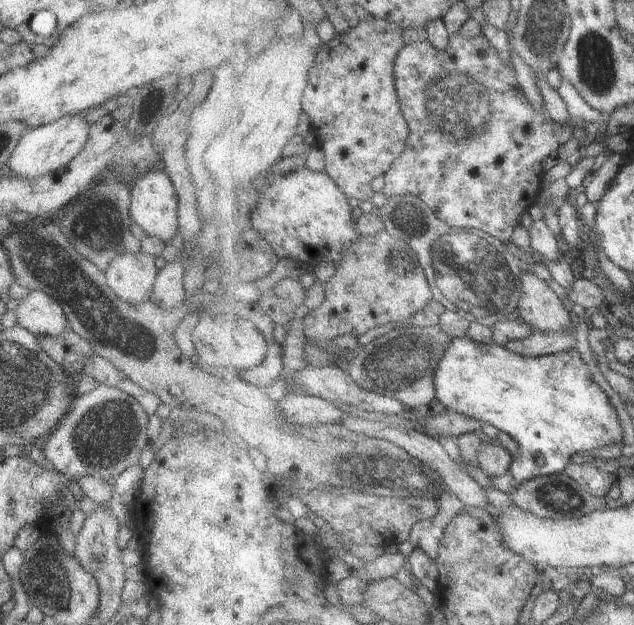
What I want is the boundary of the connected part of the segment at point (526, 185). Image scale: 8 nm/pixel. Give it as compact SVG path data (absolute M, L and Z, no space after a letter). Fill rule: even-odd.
M457 32L451 37L448 49L436 48L430 41L420 41L404 47L397 60L397 89L401 98L401 107L405 112L405 118L411 126L411 137L409 138L408 149L394 163L393 170L386 176L387 185L384 189L384 194L388 199L407 194L421 196L437 212L437 215L450 224L451 227L462 231L479 228L490 234L490 237L494 236L502 243L505 243L510 242L514 238L517 228L522 226L521 222L525 213L528 213L528 210L539 202L542 183L544 182L544 176L546 176L544 162L550 156L554 157L561 154L563 144L570 142L574 138L576 128L584 128L585 124L583 120L576 120L573 116L570 116L571 121L559 124L552 120L552 116L545 109L545 106L541 109L534 108L530 100L522 92L520 85L518 85L516 70L502 58L500 50L492 42L494 41L488 40L483 34L471 39Z

